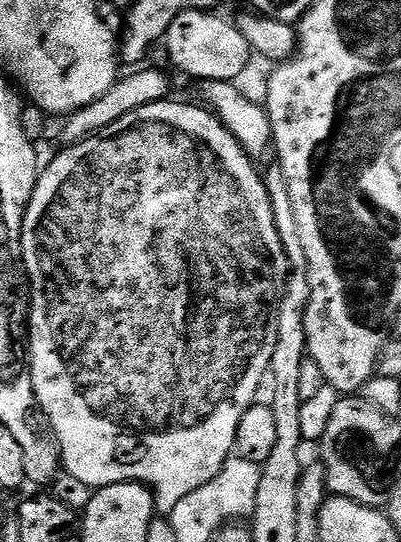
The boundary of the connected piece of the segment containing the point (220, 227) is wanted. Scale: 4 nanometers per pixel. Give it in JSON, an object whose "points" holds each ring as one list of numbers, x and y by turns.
{"points":[[167,100,167,101,165,101,165,102,153,102,153,103,152,103,152,104,148,104,148,105,147,105,147,106,145,106,145,107,144,107,144,108,136,108,136,112,128,112,128,116,124,116,124,117,123,117,123,118,121,118,121,119,120,119,120,120,116,120,116,121,115,121,115,122,114,122,114,123,113,123,113,124,111,124,111,125,110,125,110,126,109,126,109,127,108,127,108,128,104,128,104,129,103,129,103,130,102,130,102,131,100,131,100,133,99,133,99,134,94,134,94,135,93,135,93,136,91,136,91,138,89,138,89,139,88,139,88,140,84,140,84,141,83,141,83,142,81,142,81,143,80,143,80,144,76,144,76,145,75,145,75,146,67,146,67,147,65,147,65,149,63,149,63,150,62,150,62,151,61,151,61,152,62,152,62,153,63,153,63,154,58,154,58,155,56,155,56,156,55,156,55,158,54,158,54,159,52,159,52,160,51,160,51,162,50,162,50,163,48,163,48,164,47,164,47,166,46,166,46,163,45,163,45,166,44,166,44,169,43,169,43,170,42,170,42,171,41,171,41,173,39,173,39,176,38,176,38,182,37,182,37,183,36,183,36,184,35,184,35,186,34,186,34,191,33,191,33,192,32,192,32,196,31,196,31,197,30,197,30,203,29,203,29,204,27,204,27,206,26,206,26,218,25,218,25,220,24,220,24,221,23,221,23,222,22,222,22,233,23,233,23,236,22,236,22,247,21,247,21,250,20,250,20,258,21,258,21,261,22,261,22,262,23,262,23,263,24,263,24,269,25,269,25,271,26,271,26,273,27,273,27,275,28,275,28,281,29,281,29,284,30,284,30,317,29,317,29,319,28,319,28,361,29,361,29,363,30,363,30,375,31,375,31,376,32,376,32,388,33,388,33,389,34,389,34,391,35,391,35,392,36,392,36,400,37,400,37,401,38,401,38,406,39,406,39,408,41,408,41,409,42,409,42,412,43,412,43,414,45,414,45,415,46,415,46,419,48,419,48,421,50,421,50,429,51,429,51,430,53,430,53,431,54,431,54,439,56,439,56,441,58,441,58,446,59,446,59,452,60,452,60,454,61,454,61,469,62,469,62,470,63,470,63,471,65,471,65,473,67,473,67,474,71,474,71,476,73,476,73,477,74,477,74,479,75,479,75,480,76,480,76,481,77,481,77,482,79,482,79,483,80,483,80,484,88,484,88,485,89,485,89,486,91,486,91,487,92,487,92,488,101,488,101,487,104,487,104,486,111,486,111,485,112,485,112,484,120,484,120,483,121,483,121,482,140,482,140,483,143,483,143,484,145,484,145,485,147,485,147,486,149,486,149,487,150,487,150,489,151,489,151,491,152,491,152,493,153,493,153,496,154,496,154,504,155,504,155,507,157,507,157,509,158,509,158,510,159,510,159,511,162,511,162,510,163,510,163,511,162,511,162,512,169,512,169,511,171,511,171,510,174,510,174,509,175,509,175,508,176,508,176,504,180,504,180,500,184,500,184,496,189,496,189,494,190,494,190,493,191,493,191,492,196,492,196,488,204,488,204,484,208,484,208,480,212,480,212,479,213,479,213,478,215,478,215,476,216,476,216,475,218,475,218,473,219,473,219,472,220,472,220,468,221,468,221,467,222,467,222,465,223,465,223,464,224,464,224,463,225,463,225,462,226,462,226,461,228,461,228,460,229,460,229,459,230,459,230,458,231,458,231,457,232,457,232,455,233,455,233,454,234,454,234,453,235,453,235,449,234,449,234,441,235,441,235,440,236,440,236,432,237,432,237,431,238,431,238,425,239,425,239,424,240,424,240,420,241,420,241,419,242,419,242,417,243,417,243,416,244,416,244,412,245,412,245,411,246,411,246,410,247,410,247,409,248,409,248,407,250,407,250,406,252,406,252,405,255,405,255,402,256,402,256,399,257,399,257,398,254,398,254,397,256,397,256,396,257,396,257,394,258,394,258,389,260,389,260,388,261,388,261,386,262,386,262,381,264,381,264,380,265,380,265,381,267,381,267,378,268,378,268,375,269,375,269,372,270,372,270,361,271,361,271,360,272,360,272,352,273,352,273,351,274,351,274,349,275,349,275,348,276,348,276,336,277,336,277,335,278,335,278,306,279,306,279,305,280,305,280,304,281,304,281,303,282,303,282,294,283,294,283,292,285,292,285,291,286,291,286,277,288,277,288,276,289,276,289,275,290,275,290,271,291,271,291,269,292,269,292,264,291,264,291,263,290,263,290,261,289,261,289,260,288,260,288,256,287,256,287,255,286,255,286,253,285,253,285,252,284,252,284,244,283,244,283,243,282,243,282,241,281,241,281,240,280,240,280,236,279,236,279,235,278,235,278,229,277,229,277,228,276,228,276,220,275,220,275,219,274,219,274,209,273,209,273,208,272,208,272,204,271,204,271,203,270,203,270,193,268,193,268,191,266,191,266,183,265,183,265,181,264,181,264,178,263,178,263,175,262,175,262,174,261,174,261,173,260,173,260,170,259,170,259,174,258,174,258,170,257,170,257,168,256,168,256,167,254,167,254,166,257,166,257,165,255,165,255,163,254,163,254,162,253,162,253,161,252,161,252,159,251,159,251,157,250,157,250,155,249,155,249,154,246,154,246,153,245,153,245,152,244,152,244,150,243,150,243,148,242,148,242,146,241,146,241,145,240,145,240,144,239,144,239,143,238,143,238,141,237,141,237,140,235,140,235,139,234,139,234,138,233,138,233,137,232,137,232,135,231,135,231,134,230,134,230,133,228,133,228,132,227,132,227,130,226,130,226,127,225,127,225,126,223,126,223,124,222,124,222,122,221,122,221,121,220,121,220,119,218,119,218,115,217,115,217,114,215,114,215,113,213,113,213,112,211,112,211,111,210,111,210,110,209,110,209,109,206,109,206,108,203,108,203,107,202,107,202,106,201,106,201,105,199,105,199,106,200,106,200,107,198,107,198,106,189,106,189,104,188,104,188,103,186,103,186,102,174,102,174,101,175,101,175,100]]}

